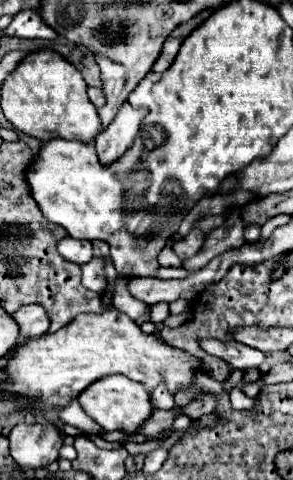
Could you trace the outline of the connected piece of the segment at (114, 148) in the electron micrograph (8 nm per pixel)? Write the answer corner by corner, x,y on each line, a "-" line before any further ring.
128,102
122,104
118,116
112,124
96,136
96,152
102,164
116,162
124,152
128,152
138,136
140,120
146,116
144,110
132,108

